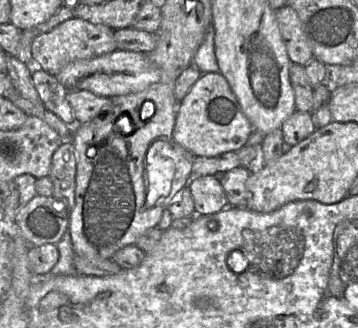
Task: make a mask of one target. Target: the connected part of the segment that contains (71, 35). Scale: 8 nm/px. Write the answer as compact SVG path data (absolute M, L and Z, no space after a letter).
M72 17L34 39L31 45L31 65L51 75L56 75L70 62L101 56L117 50L114 33L115 30L106 25Z

